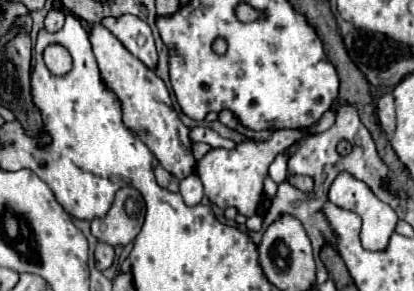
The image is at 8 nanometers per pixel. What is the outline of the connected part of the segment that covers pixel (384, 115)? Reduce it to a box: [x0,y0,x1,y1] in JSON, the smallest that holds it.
[376,93,396,137]

